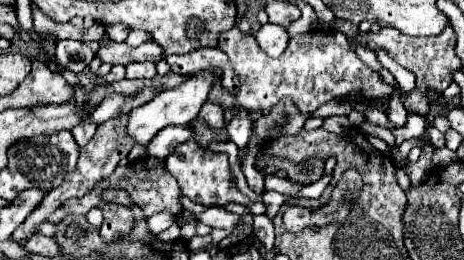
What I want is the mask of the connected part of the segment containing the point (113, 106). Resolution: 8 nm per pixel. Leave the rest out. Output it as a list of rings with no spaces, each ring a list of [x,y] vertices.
[[[144,93],[144,97],[140,97],[140,101],[136,101],[136,97],[106,97],[90,115],[90,123],[106,123],[108,119],[114,119],[122,113],[128,113],[130,109],[134,109],[136,105],[142,105],[146,101],[150,101],[156,93]]]

